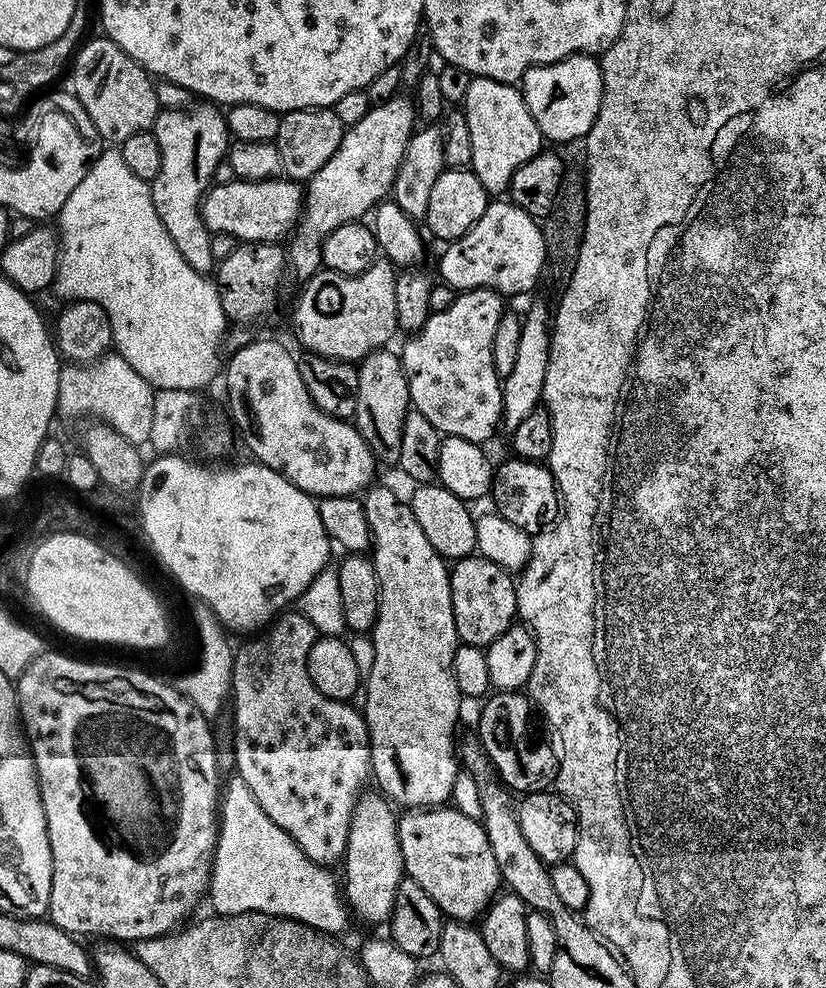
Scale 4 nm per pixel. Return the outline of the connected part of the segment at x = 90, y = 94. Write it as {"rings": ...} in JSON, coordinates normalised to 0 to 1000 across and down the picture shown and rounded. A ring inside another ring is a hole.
{"rings":[[[120,39],[98,44],[91,54],[85,65],[85,92],[104,111],[109,123],[114,123],[122,143],[144,148],[157,136],[180,133],[196,108],[188,98],[186,81],[179,72],[137,40]]]}

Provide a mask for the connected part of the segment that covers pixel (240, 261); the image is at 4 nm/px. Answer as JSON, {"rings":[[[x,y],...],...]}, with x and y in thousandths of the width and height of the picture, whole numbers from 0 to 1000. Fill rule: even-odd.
{"rings":[[[292,246],[278,257],[278,261],[265,264],[259,272],[259,286],[266,295],[266,305],[271,319],[282,329],[305,328],[315,324],[334,308],[339,286],[346,275],[346,255],[338,246]]]}

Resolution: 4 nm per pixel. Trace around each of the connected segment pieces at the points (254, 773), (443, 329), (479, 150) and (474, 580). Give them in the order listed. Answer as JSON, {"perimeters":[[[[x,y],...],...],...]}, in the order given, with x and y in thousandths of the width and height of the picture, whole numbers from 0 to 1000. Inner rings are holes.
{"perimeters":[[[[349,617],[285,657],[278,701],[278,721],[281,717],[281,729],[286,732],[283,781],[303,796],[308,808],[312,808],[312,816],[361,852],[370,868],[381,874],[402,877],[415,867],[429,816],[442,801],[441,793],[450,785],[450,754],[446,752],[446,733],[439,724],[432,718],[430,721],[425,712],[395,706],[380,694],[373,681],[373,663],[383,647],[380,630],[362,617]]],[[[571,291],[567,296],[557,296],[547,309],[541,310],[540,314],[535,314],[534,316],[524,316],[517,326],[515,326],[505,336],[500,336],[493,341],[494,345],[490,346],[489,353],[483,353],[482,357],[485,370],[489,371],[492,387],[495,388],[498,412],[513,420],[518,426],[525,427],[525,431],[538,441],[564,443],[569,447],[585,450],[587,448],[586,445],[593,444],[594,441],[599,439],[600,432],[603,434],[607,432],[610,423],[610,390],[608,383],[600,378],[596,351],[598,350],[598,334],[603,334],[603,326],[608,323],[613,315],[613,309],[610,308],[613,308],[611,301],[598,295],[597,291]]],[[[570,78],[559,102],[559,116],[569,128],[569,145],[574,147],[569,173],[592,196],[614,195],[626,172],[656,153],[654,129],[637,107],[633,93],[593,79]]],[[[580,561],[562,563],[545,575],[545,601],[550,613],[550,634],[557,652],[586,656],[619,636],[626,627],[626,588],[621,580]]]]}

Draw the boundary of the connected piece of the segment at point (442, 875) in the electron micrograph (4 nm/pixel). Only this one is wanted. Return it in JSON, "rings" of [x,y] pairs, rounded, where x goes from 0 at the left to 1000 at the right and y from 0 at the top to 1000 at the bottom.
{"rings":[[[551,816],[494,820],[488,824],[479,835],[492,887],[518,903],[539,928],[575,932],[608,899],[605,878],[582,831],[564,828]]]}

